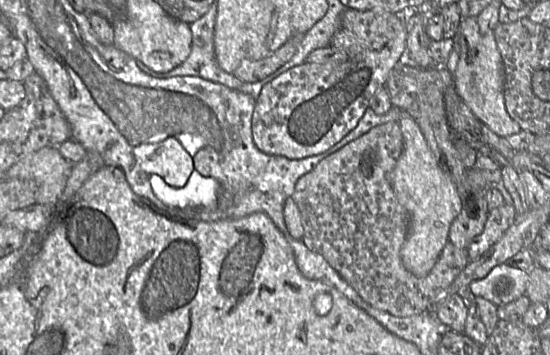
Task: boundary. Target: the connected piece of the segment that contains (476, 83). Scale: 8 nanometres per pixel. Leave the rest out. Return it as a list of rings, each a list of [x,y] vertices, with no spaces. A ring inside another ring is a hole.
[[[476,17],[463,18],[458,30],[458,42],[460,57],[453,73],[454,87],[458,96],[475,117],[499,137],[506,138],[522,131],[505,107],[505,70],[494,30],[482,32]]]

